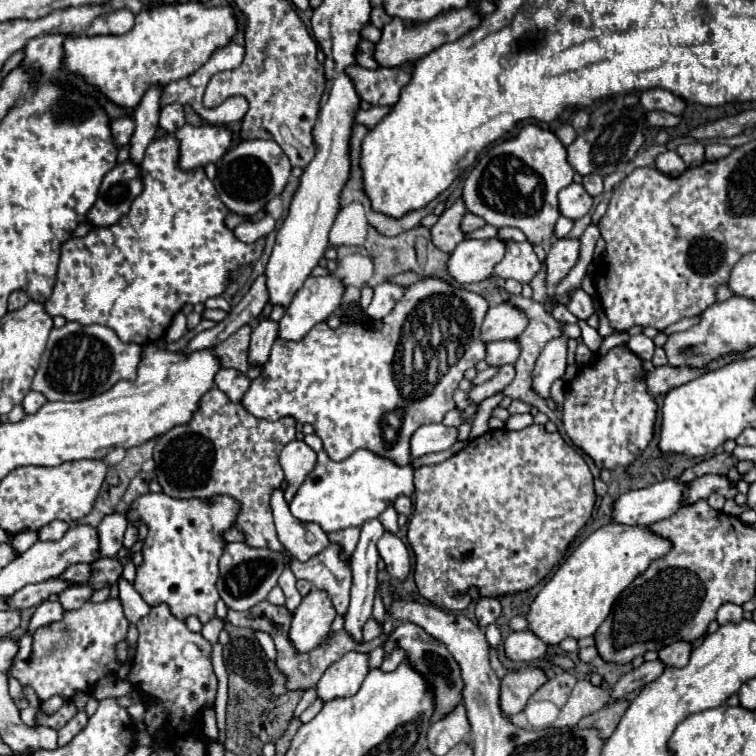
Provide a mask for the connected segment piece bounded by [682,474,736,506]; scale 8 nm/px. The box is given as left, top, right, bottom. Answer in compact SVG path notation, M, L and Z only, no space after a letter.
M700 476L696 480L692 480L684 492L682 492L682 504L688 506L688 504L694 504L698 500L706 500L712 492L718 492L722 494L724 498L734 498L736 496L736 486L728 484L726 478L720 478L720 476Z

